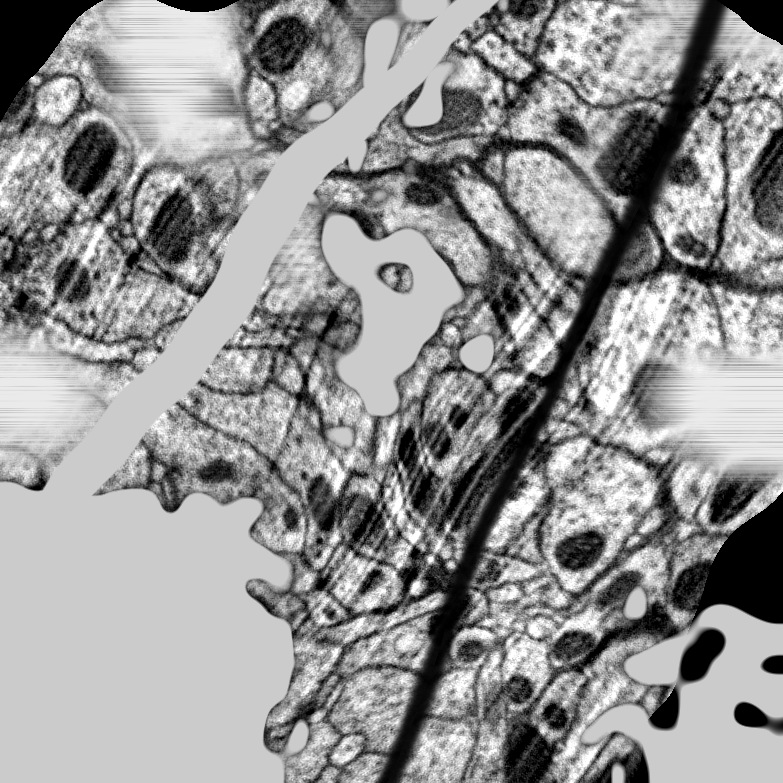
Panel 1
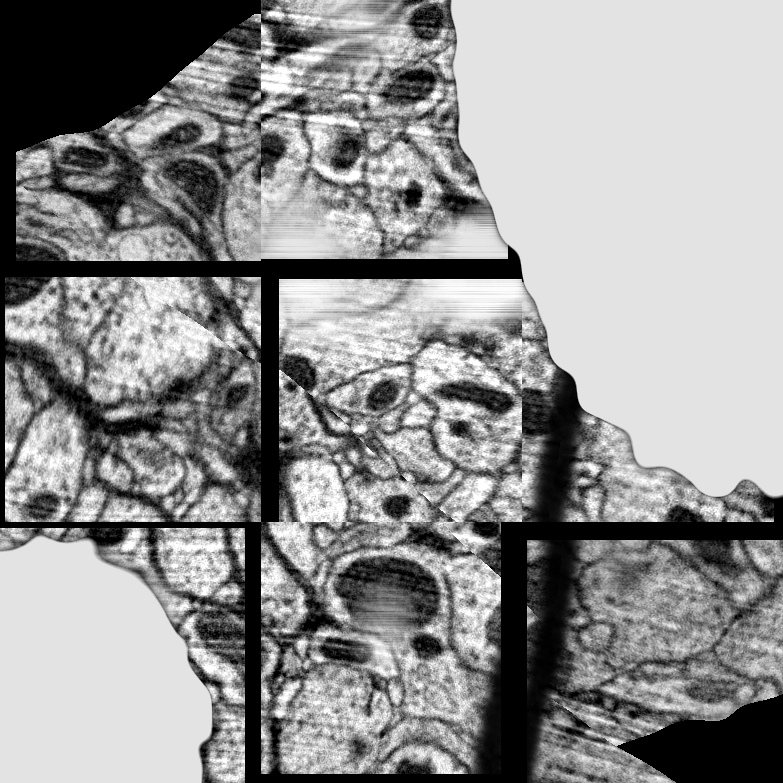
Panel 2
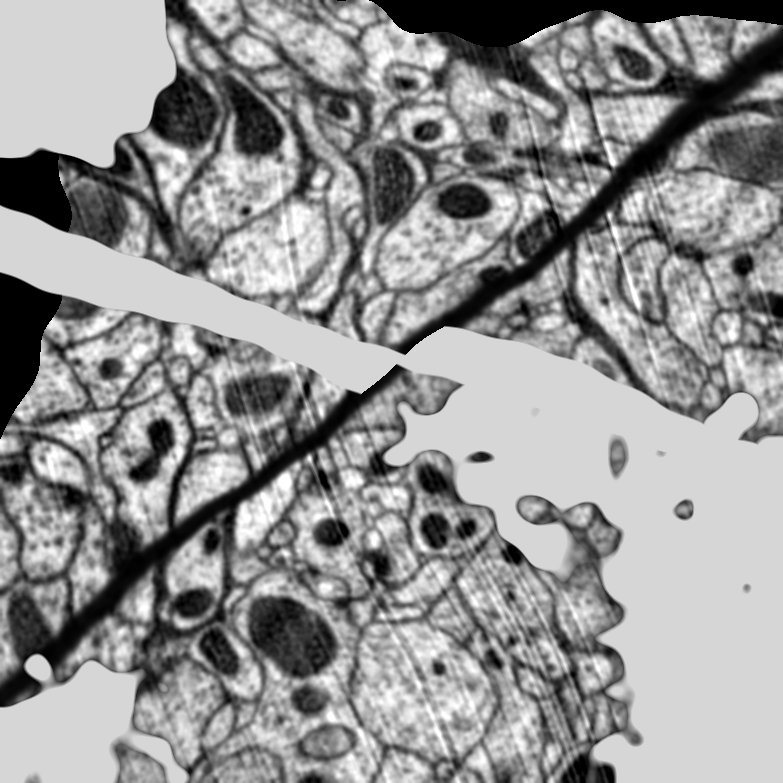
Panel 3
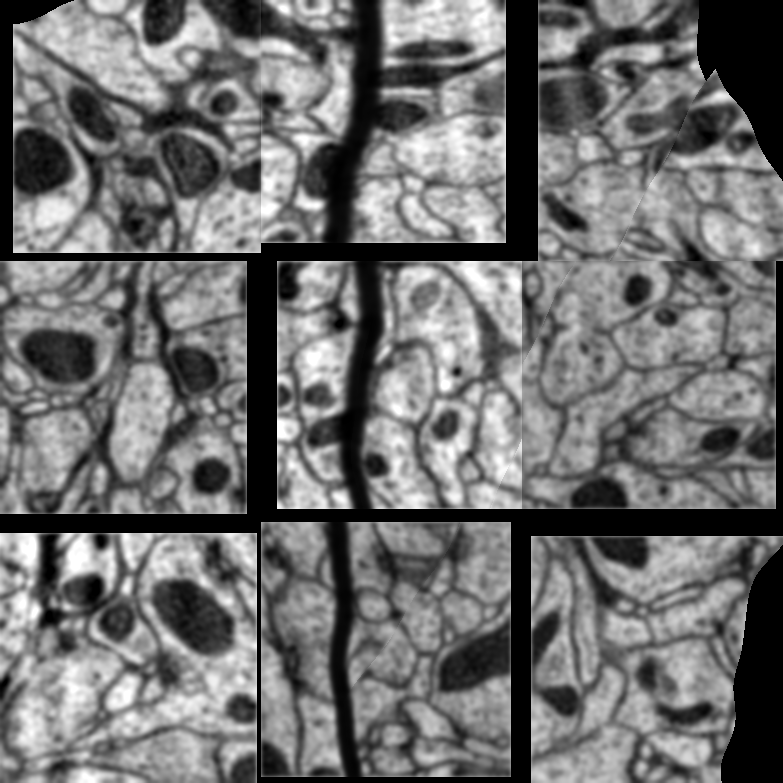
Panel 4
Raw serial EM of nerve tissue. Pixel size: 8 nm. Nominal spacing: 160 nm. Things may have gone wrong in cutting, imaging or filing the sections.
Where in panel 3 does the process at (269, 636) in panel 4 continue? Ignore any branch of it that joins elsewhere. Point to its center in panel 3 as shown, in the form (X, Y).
(361, 610)

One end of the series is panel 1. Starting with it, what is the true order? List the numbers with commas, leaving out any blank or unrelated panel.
1, 2, 3, 4

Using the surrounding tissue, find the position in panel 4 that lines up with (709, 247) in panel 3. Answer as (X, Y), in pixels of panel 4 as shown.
(489, 171)

